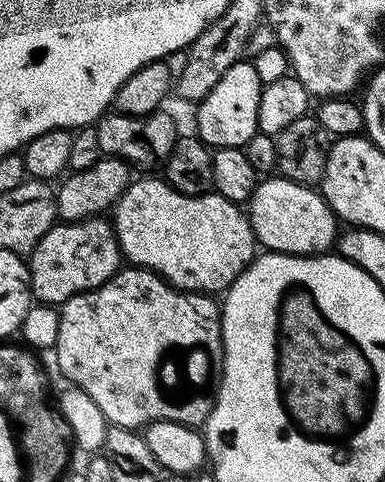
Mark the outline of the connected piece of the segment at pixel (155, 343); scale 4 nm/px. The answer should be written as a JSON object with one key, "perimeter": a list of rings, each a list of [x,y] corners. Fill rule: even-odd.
{"perimeter":[[[123,267],[101,287],[73,295],[58,312],[59,330],[53,354],[59,360],[59,369],[71,380],[68,382],[74,388],[85,391],[85,395],[89,395],[89,399],[101,407],[101,415],[105,415],[108,426],[139,431],[159,420],[192,427],[206,426],[223,375],[223,336],[219,330],[221,305],[214,296],[184,293],[151,269]],[[194,349],[208,357],[208,394],[198,393],[187,381],[179,385],[183,365],[191,361],[187,353]]]}

